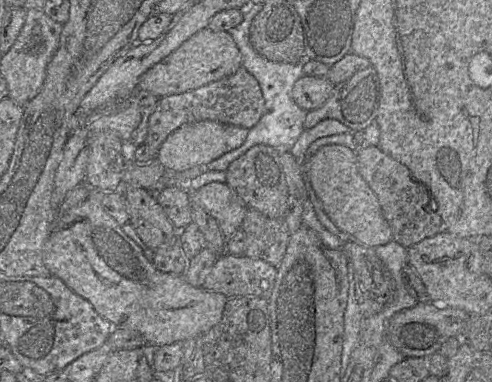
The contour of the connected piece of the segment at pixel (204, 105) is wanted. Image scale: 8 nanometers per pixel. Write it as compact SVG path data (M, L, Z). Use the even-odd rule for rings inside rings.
M244 67L233 75L212 82L196 90L161 97L148 122L144 144L158 152L167 137L186 124L214 121L246 129L255 126L265 112L265 101L257 80Z

